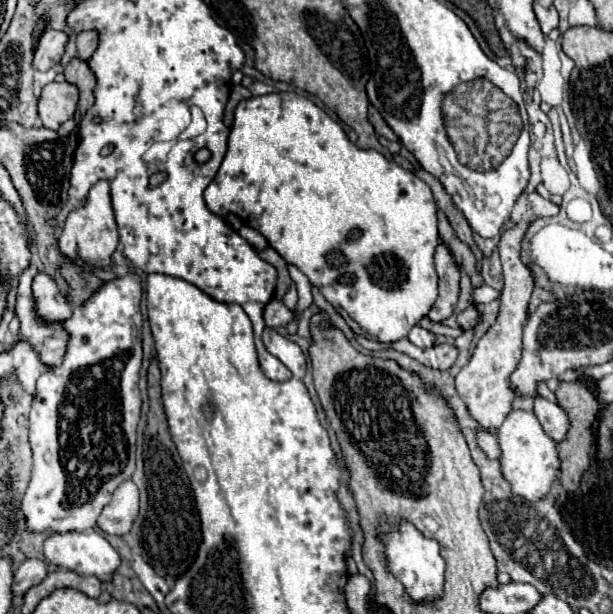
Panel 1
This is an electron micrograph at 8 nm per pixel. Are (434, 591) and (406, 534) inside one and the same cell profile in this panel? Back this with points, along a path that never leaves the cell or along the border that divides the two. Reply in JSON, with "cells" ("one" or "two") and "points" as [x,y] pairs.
{"cells":"one","points":[[436,587]]}

